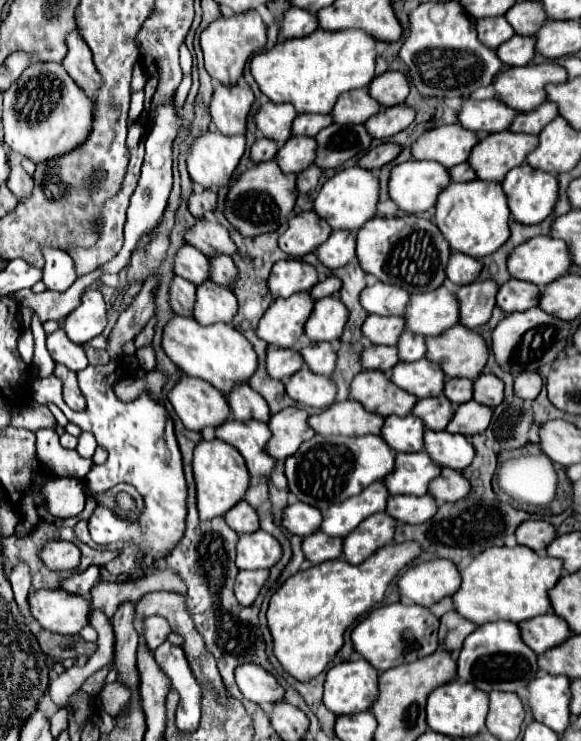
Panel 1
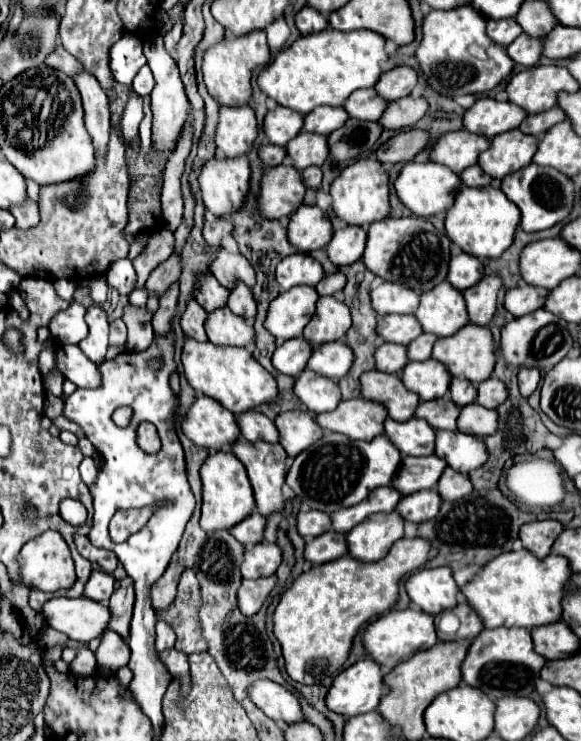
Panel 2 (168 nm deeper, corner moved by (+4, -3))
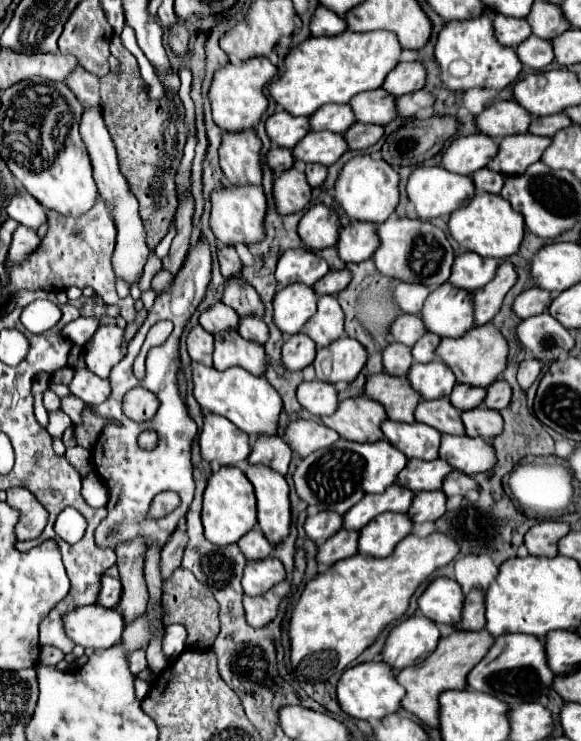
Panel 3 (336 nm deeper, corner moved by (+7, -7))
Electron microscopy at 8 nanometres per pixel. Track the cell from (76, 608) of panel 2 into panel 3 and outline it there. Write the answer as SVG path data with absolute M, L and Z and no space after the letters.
M98 604L64 612L62 624L70 640L84 648L110 648L120 640L124 630L122 614Z

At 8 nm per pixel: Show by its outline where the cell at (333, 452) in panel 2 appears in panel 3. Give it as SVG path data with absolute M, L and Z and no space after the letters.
M386 438L360 444L338 440L330 448L322 448L302 458L294 470L294 486L298 496L308 504L308 512L316 514L320 510L330 510L346 514L362 496L370 492L384 492L390 484L396 482L398 472L406 466L408 458L398 452Z

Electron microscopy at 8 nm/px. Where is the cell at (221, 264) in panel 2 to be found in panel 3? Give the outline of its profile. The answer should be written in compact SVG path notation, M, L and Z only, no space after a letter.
M232 276L226 280L222 302L234 308L238 316L246 316L246 314L262 316L264 314L264 306L260 302L258 292L254 290L252 284L240 280L240 276Z

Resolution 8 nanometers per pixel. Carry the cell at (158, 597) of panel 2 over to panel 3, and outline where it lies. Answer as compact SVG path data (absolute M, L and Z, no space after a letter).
M180 524L178 530L170 536L170 540L166 542L166 546L162 548L162 556L160 556L160 572L162 578L170 578L174 574L174 570L182 564L182 552L186 546L186 526Z

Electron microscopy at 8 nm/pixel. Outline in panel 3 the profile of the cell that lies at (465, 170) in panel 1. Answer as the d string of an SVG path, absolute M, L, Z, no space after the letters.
M482 168L472 174L472 182L478 192L490 192L490 194L500 194L504 186L504 176L498 172L492 172L488 168Z

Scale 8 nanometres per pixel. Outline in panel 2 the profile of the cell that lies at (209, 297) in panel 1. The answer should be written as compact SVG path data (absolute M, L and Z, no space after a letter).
M219 308L207 316L207 336L209 342L215 346L239 346L239 348L253 348L255 332L241 316L235 316L229 308Z

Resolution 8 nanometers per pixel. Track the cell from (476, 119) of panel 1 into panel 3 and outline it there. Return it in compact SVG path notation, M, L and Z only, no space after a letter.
M500 100L486 106L476 116L478 132L498 140L508 134L526 134L530 124L530 114L514 100Z

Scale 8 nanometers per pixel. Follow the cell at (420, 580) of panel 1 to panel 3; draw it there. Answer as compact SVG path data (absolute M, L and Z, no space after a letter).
M434 578L418 598L420 612L438 624L456 624L462 612L464 594L456 580Z

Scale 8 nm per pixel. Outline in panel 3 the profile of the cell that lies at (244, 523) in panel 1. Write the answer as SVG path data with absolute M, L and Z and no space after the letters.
M252 528L248 534L244 534L240 540L238 540L238 548L242 550L242 554L248 558L248 560L260 560L260 558L266 558L272 554L274 546L266 540L266 536L262 536L262 530L260 528Z

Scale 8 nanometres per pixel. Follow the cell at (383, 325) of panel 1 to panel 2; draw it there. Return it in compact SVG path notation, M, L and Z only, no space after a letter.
M387 314L387 316L381 316L377 322L377 334L385 342L409 344L409 340L415 340L421 332L423 332L423 328L415 316Z

